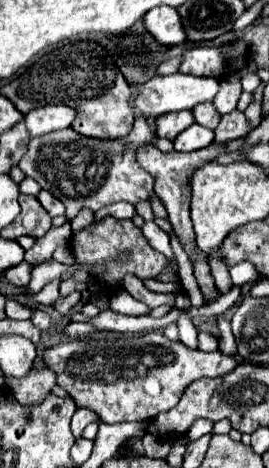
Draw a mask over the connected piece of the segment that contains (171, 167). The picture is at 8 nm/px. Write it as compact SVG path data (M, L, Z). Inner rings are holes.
M212 142L210 146L202 148L202 150L196 150L192 154L182 154L182 152L170 152L170 154L164 154L160 150L156 150L154 146L144 146L138 150L138 164L142 168L146 168L146 172L150 172L154 178L156 178L156 196L164 202L166 210L168 210L168 220L174 228L174 234L178 236L182 248L186 250L192 266L196 264L198 256L194 254L194 248L196 248L196 242L194 242L194 228L190 224L190 180L192 180L192 174L202 168L204 164L216 160L220 154L226 152L226 144L218 144L218 142Z

